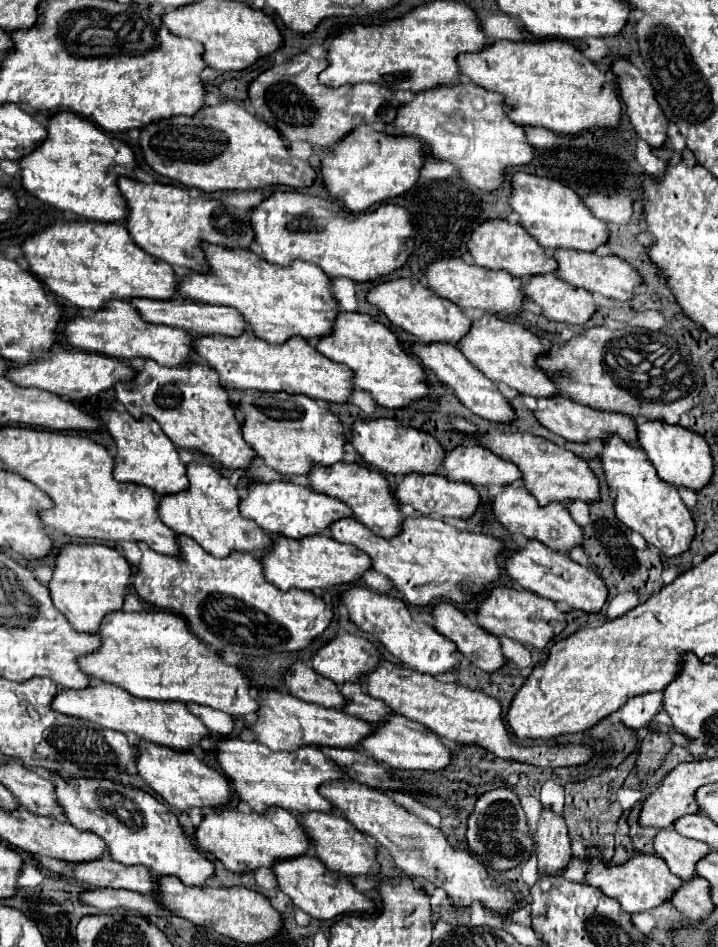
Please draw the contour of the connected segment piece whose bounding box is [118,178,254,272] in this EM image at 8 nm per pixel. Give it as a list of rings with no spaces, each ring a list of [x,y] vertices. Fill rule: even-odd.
[[[120,178],[118,186],[128,202],[128,232],[132,240],[172,266],[184,266],[190,270],[208,272],[208,262],[202,252],[202,244],[220,244],[226,250],[252,250],[254,230],[248,214],[234,214],[226,204],[210,198],[190,198],[188,190],[164,184],[144,184],[130,178]]]

